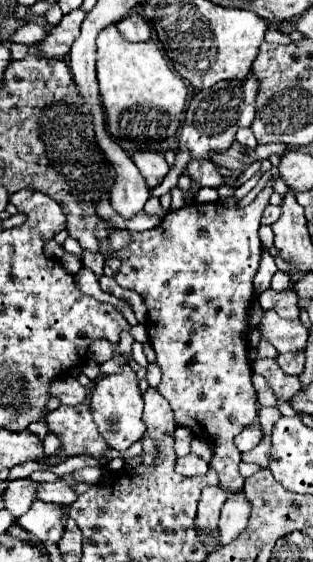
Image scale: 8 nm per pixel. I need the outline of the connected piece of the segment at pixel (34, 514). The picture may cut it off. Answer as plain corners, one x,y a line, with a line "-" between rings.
35,500
33,506
29,508
29,512
25,512
21,518
17,518
17,524
31,534
33,538
37,538
39,544
43,542
59,542
65,522
61,520
63,512
59,510
57,504
45,504
41,500

